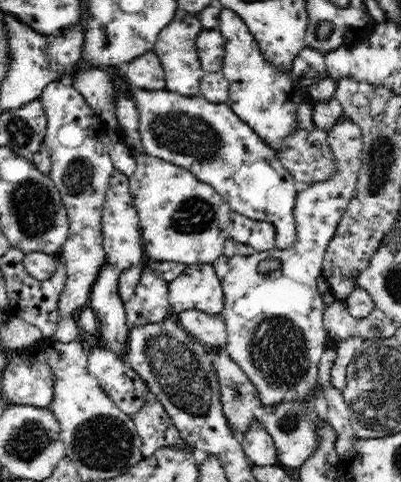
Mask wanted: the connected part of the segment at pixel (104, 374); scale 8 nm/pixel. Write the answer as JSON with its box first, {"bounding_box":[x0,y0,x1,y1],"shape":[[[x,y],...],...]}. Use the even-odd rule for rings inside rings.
{"bounding_box":[89,349,155,416],"shape":[[[93,349],[89,355],[89,373],[100,383],[101,389],[127,415],[133,416],[145,401],[155,397],[146,381],[123,360],[115,361],[117,354],[105,349]]]}

